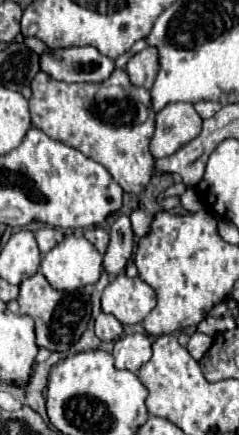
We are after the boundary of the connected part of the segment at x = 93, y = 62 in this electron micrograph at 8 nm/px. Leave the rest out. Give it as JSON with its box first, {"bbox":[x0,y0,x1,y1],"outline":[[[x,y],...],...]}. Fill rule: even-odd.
{"bbox":[39,46,115,82],"outline":[[[91,46],[49,48],[39,56],[39,66],[51,78],[61,82],[103,82],[115,70],[113,60]]]}

